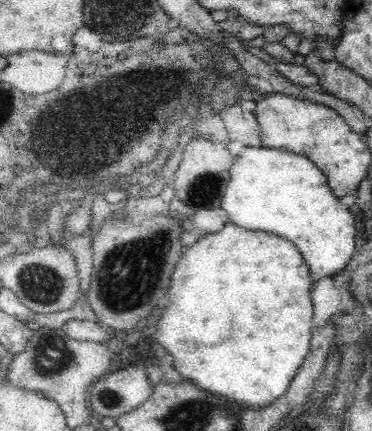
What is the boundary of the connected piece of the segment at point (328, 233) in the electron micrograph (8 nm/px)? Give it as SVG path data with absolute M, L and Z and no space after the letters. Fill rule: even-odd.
M243 146L242 153L234 157L230 177L221 201L229 221L248 231L266 231L291 241L301 253L312 277L312 287L324 277L333 277L344 269L354 253L356 226L349 208L340 202L331 189L327 177L307 157L269 147Z

